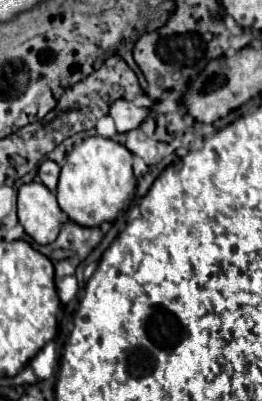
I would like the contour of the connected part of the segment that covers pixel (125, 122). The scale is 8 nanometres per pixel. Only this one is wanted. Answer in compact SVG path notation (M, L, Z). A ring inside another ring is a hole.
M116 100L110 106L110 116L114 118L118 132L130 132L150 116L150 108L136 106L128 100Z

